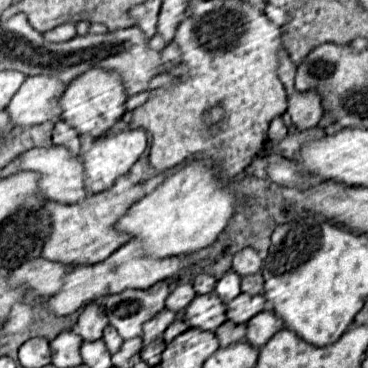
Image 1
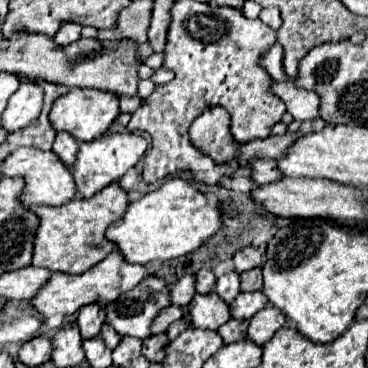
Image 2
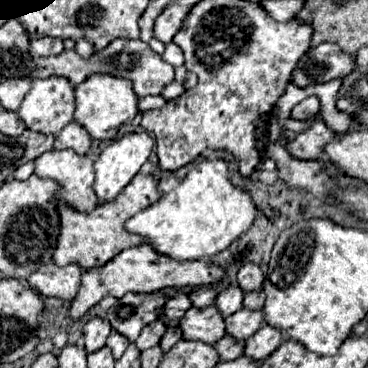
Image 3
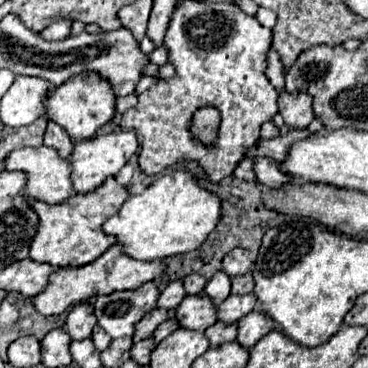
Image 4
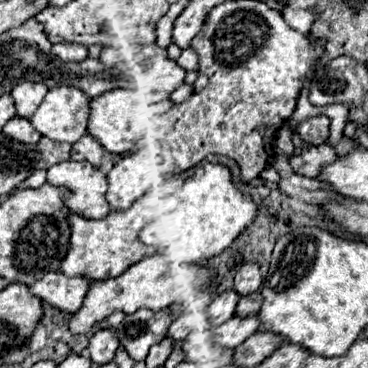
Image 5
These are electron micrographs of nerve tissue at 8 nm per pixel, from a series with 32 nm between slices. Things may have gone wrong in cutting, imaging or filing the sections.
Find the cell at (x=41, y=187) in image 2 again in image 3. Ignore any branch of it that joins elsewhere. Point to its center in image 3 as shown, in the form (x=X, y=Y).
(x=76, y=174)

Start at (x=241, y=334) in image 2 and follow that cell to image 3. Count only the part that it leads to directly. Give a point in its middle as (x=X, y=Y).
(x=229, y=348)

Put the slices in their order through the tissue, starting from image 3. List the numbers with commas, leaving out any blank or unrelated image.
3, 5, 1, 4, 2

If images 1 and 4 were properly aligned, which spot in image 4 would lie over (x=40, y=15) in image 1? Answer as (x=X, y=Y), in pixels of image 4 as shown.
(x=33, y=14)

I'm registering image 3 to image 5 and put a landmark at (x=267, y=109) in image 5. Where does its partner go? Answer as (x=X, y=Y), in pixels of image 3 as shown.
(x=255, y=100)

